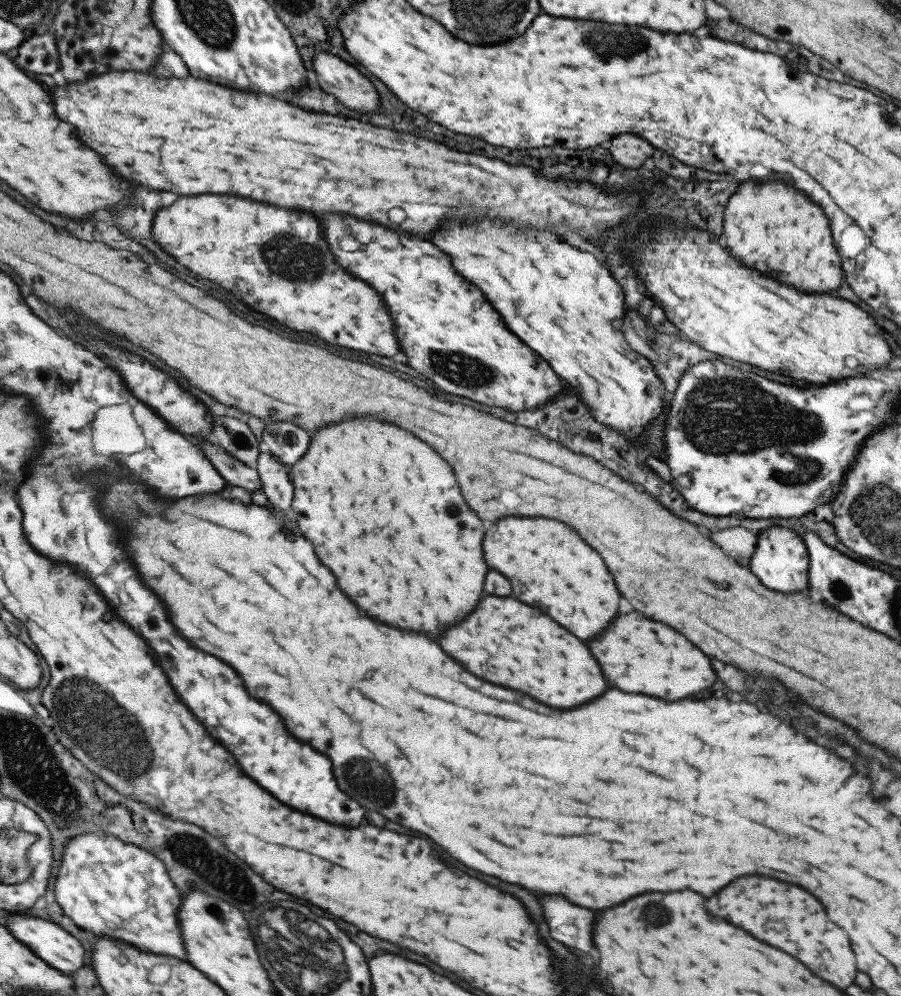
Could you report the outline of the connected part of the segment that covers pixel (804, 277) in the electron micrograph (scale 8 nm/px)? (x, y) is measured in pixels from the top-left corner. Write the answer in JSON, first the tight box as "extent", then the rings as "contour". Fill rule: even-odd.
{"extent":[718,182,842,294],"contour":[[[745,182],[730,196],[723,212],[723,232],[718,236],[727,252],[747,269],[756,270],[781,284],[792,286],[801,292],[833,294],[842,283],[840,256],[832,244],[827,218],[821,208],[809,202],[801,192],[795,192],[783,184],[757,184]]]}

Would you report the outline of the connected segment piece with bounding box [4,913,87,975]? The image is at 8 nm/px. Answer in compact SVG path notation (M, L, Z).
M16 913L9 917L4 925L18 938L22 940L29 948L32 948L47 964L58 968L66 975L74 974L86 964L85 956L87 950L83 942L76 936L73 936L66 928L59 926L49 920L43 920L35 916L24 913Z

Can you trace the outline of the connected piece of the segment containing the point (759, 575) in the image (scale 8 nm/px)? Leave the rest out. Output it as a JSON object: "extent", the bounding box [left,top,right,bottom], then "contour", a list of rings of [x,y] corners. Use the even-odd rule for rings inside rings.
{"extent":[749,526,809,592],"contour":[[[769,526],[759,533],[756,544],[751,562],[749,562],[749,570],[765,588],[775,592],[807,590],[809,557],[801,537],[795,536],[795,533],[787,528]]]}

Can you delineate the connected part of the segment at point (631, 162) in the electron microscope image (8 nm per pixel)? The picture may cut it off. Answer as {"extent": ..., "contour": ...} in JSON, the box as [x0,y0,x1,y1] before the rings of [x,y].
{"extent":[609,136,653,168],"contour":[[[615,136],[609,142],[609,154],[613,160],[625,168],[639,168],[647,156],[651,156],[653,146],[639,136]]]}

